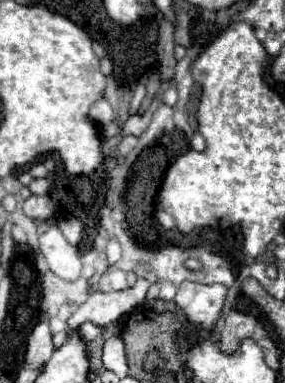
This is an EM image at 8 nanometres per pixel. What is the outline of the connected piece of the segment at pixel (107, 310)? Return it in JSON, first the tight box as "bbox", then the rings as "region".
{"bbox":[53,277,149,349],"region":[[[139,277],[137,283],[125,291],[111,291],[111,293],[97,291],[97,293],[93,293],[69,318],[66,327],[53,336],[54,349],[65,343],[69,329],[77,327],[72,325],[81,325],[85,321],[91,321],[91,323],[105,327],[105,325],[117,321],[119,315],[131,313],[133,309],[137,309],[145,301],[147,287],[149,287],[149,283],[143,277]]]}

